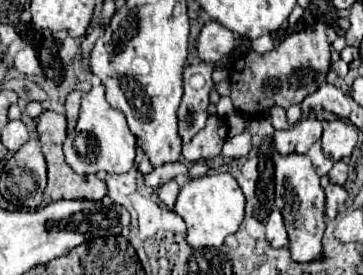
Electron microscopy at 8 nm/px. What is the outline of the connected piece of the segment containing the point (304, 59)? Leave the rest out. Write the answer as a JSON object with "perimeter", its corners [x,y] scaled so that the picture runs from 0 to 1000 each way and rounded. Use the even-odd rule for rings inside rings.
{"perimeter":[[[884,80],[868,102],[846,102],[791,131],[758,182],[736,196],[680,189],[631,255],[642,385],[686,429],[730,415],[752,385],[774,385],[791,400],[802,378],[829,371],[840,349],[862,342],[884,305],[895,305],[906,233],[912,160],[901,153],[895,87]]]}

